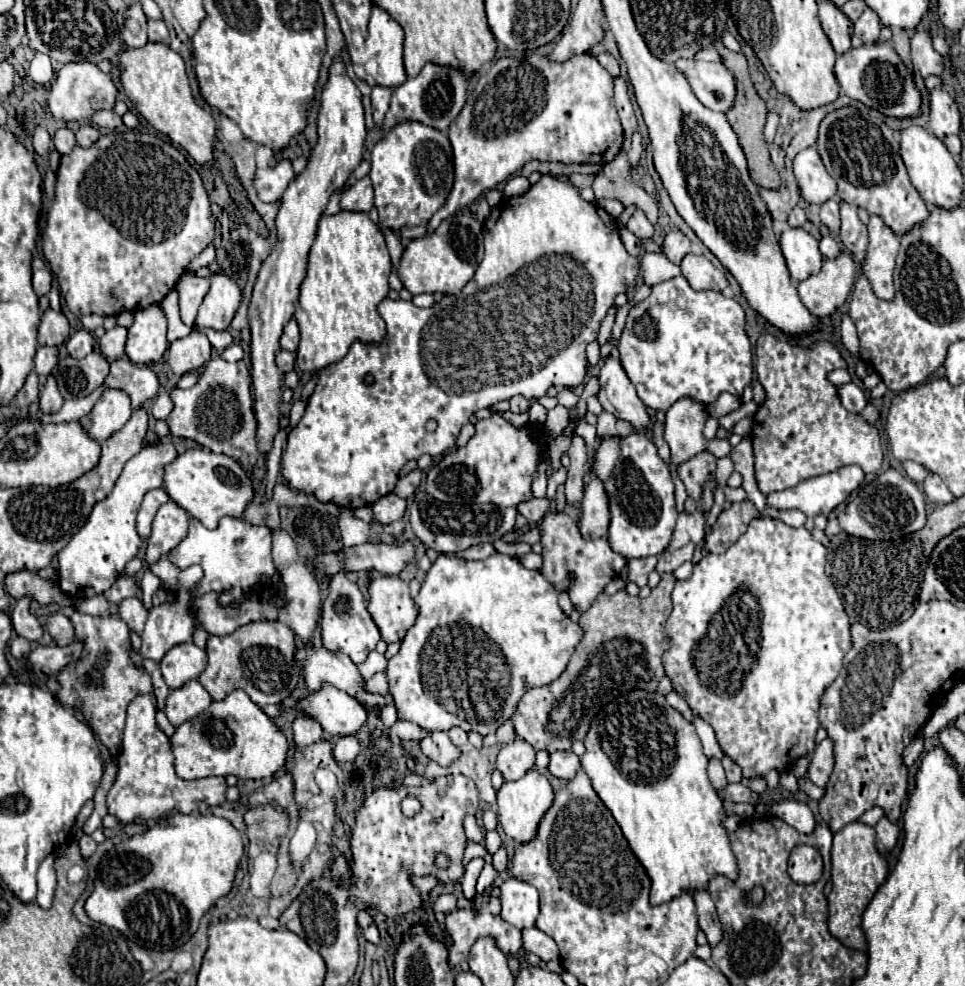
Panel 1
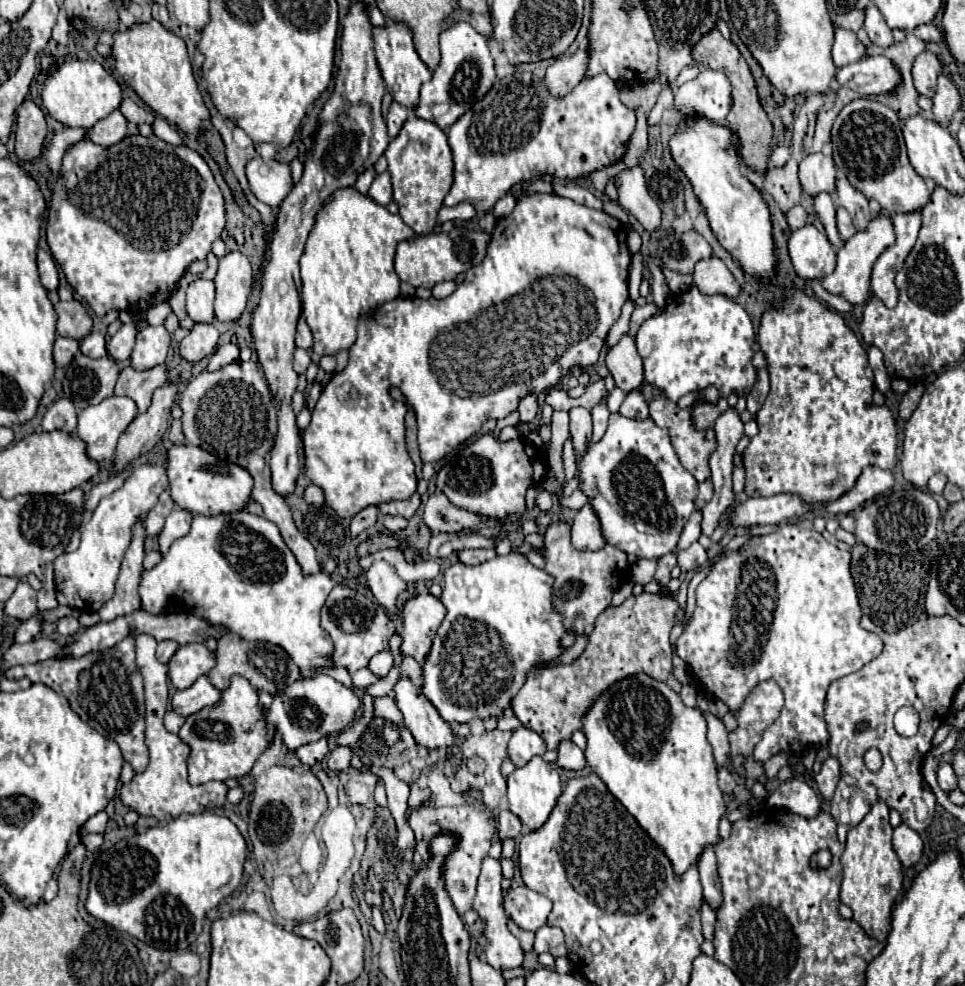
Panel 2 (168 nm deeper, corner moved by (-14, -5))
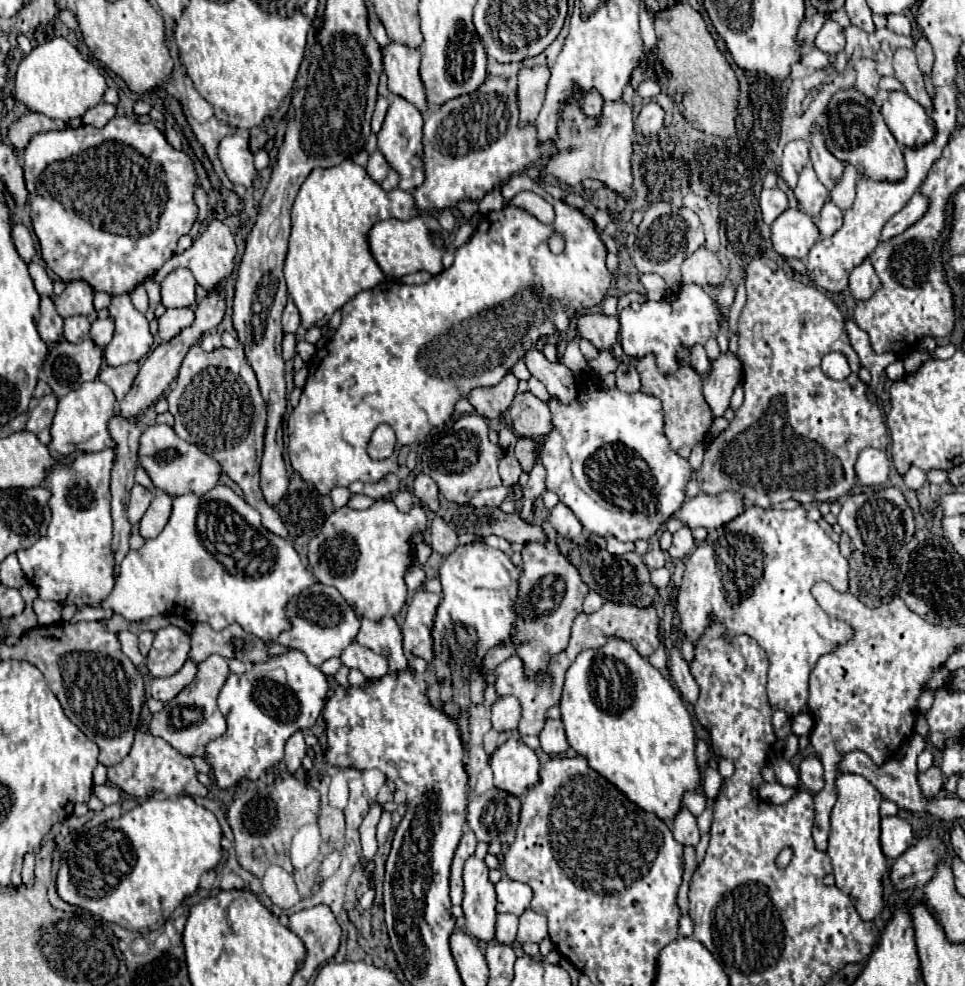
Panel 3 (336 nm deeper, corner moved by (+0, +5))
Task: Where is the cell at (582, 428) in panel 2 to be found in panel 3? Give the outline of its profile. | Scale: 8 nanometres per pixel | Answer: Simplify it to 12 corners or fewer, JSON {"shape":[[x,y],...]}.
{"shape":[[535,346],[525,352],[529,372],[551,396],[569,404],[579,384],[567,366],[549,362]]}

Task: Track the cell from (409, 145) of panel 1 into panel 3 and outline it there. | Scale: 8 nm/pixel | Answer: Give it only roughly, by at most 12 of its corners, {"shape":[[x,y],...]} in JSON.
{"shape":[[391,96],[379,150],[401,176],[399,188],[423,184],[423,116]]}

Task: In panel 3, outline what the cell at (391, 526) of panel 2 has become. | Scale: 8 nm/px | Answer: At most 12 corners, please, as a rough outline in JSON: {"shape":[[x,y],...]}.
{"shape":[[353,494],[347,502],[349,508],[363,510],[373,504],[369,496]]}

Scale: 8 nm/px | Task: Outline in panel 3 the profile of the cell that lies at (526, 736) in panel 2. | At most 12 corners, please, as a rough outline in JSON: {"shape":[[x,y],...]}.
{"shape":[[497,696],[491,708],[497,732],[517,732],[521,704],[515,696]]}

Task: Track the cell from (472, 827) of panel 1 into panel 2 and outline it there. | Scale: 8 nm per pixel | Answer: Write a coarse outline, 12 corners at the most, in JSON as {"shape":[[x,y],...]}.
{"shape":[[485,858],[473,908],[485,920],[485,960],[495,970],[523,964],[507,930],[501,862]]}

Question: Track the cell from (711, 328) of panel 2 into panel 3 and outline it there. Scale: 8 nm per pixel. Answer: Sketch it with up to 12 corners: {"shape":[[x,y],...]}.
{"shape":[[697,284],[619,312],[627,356],[677,370],[677,346],[719,332],[719,308]]}

